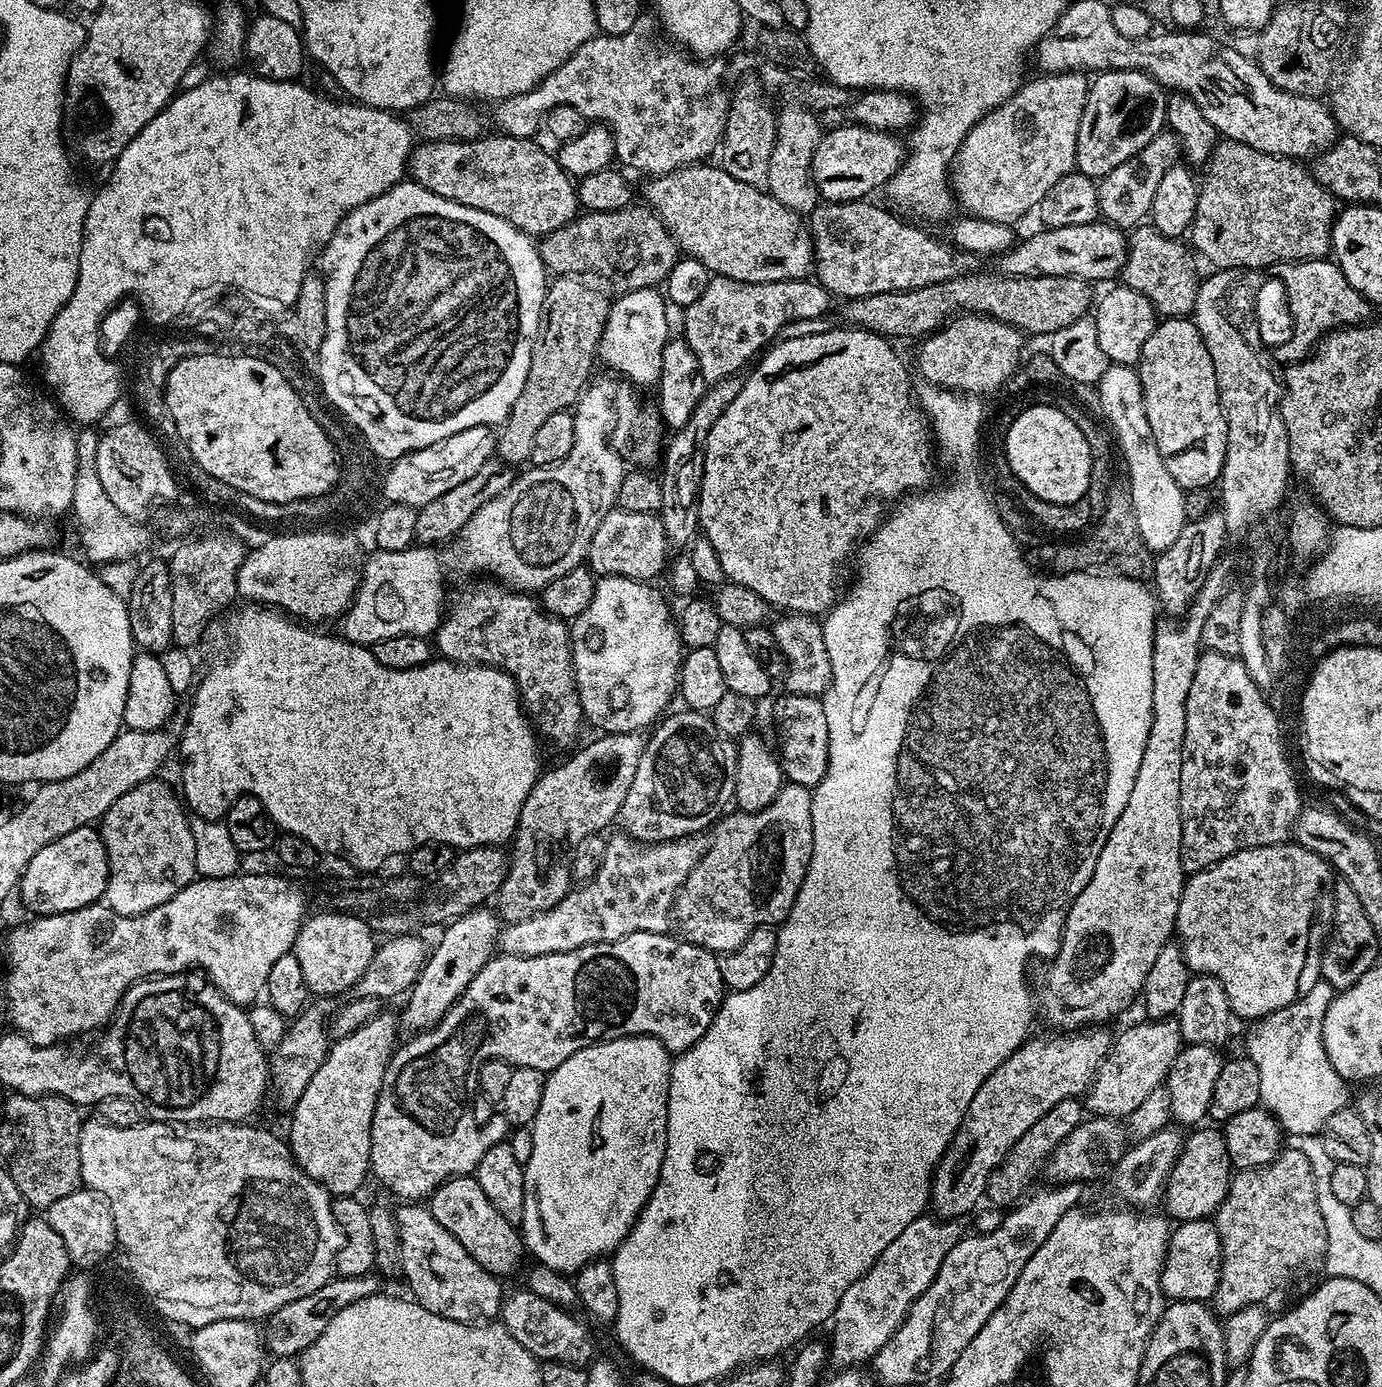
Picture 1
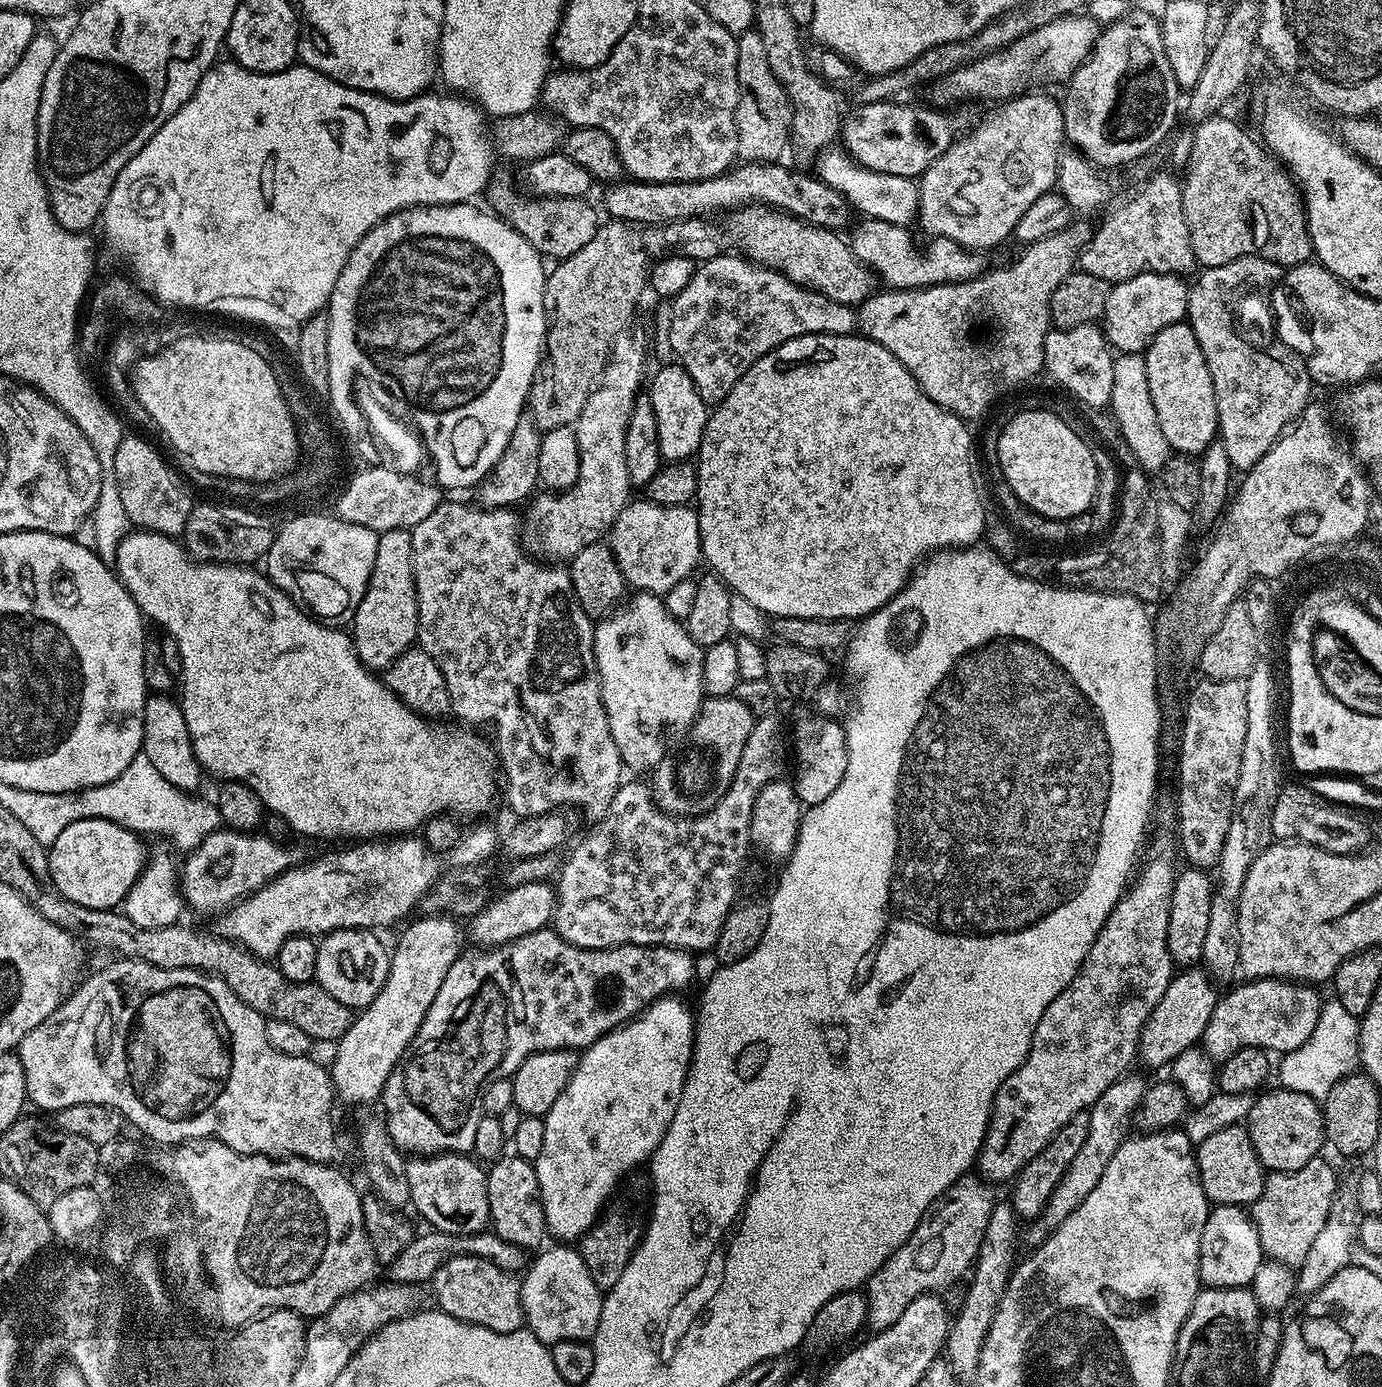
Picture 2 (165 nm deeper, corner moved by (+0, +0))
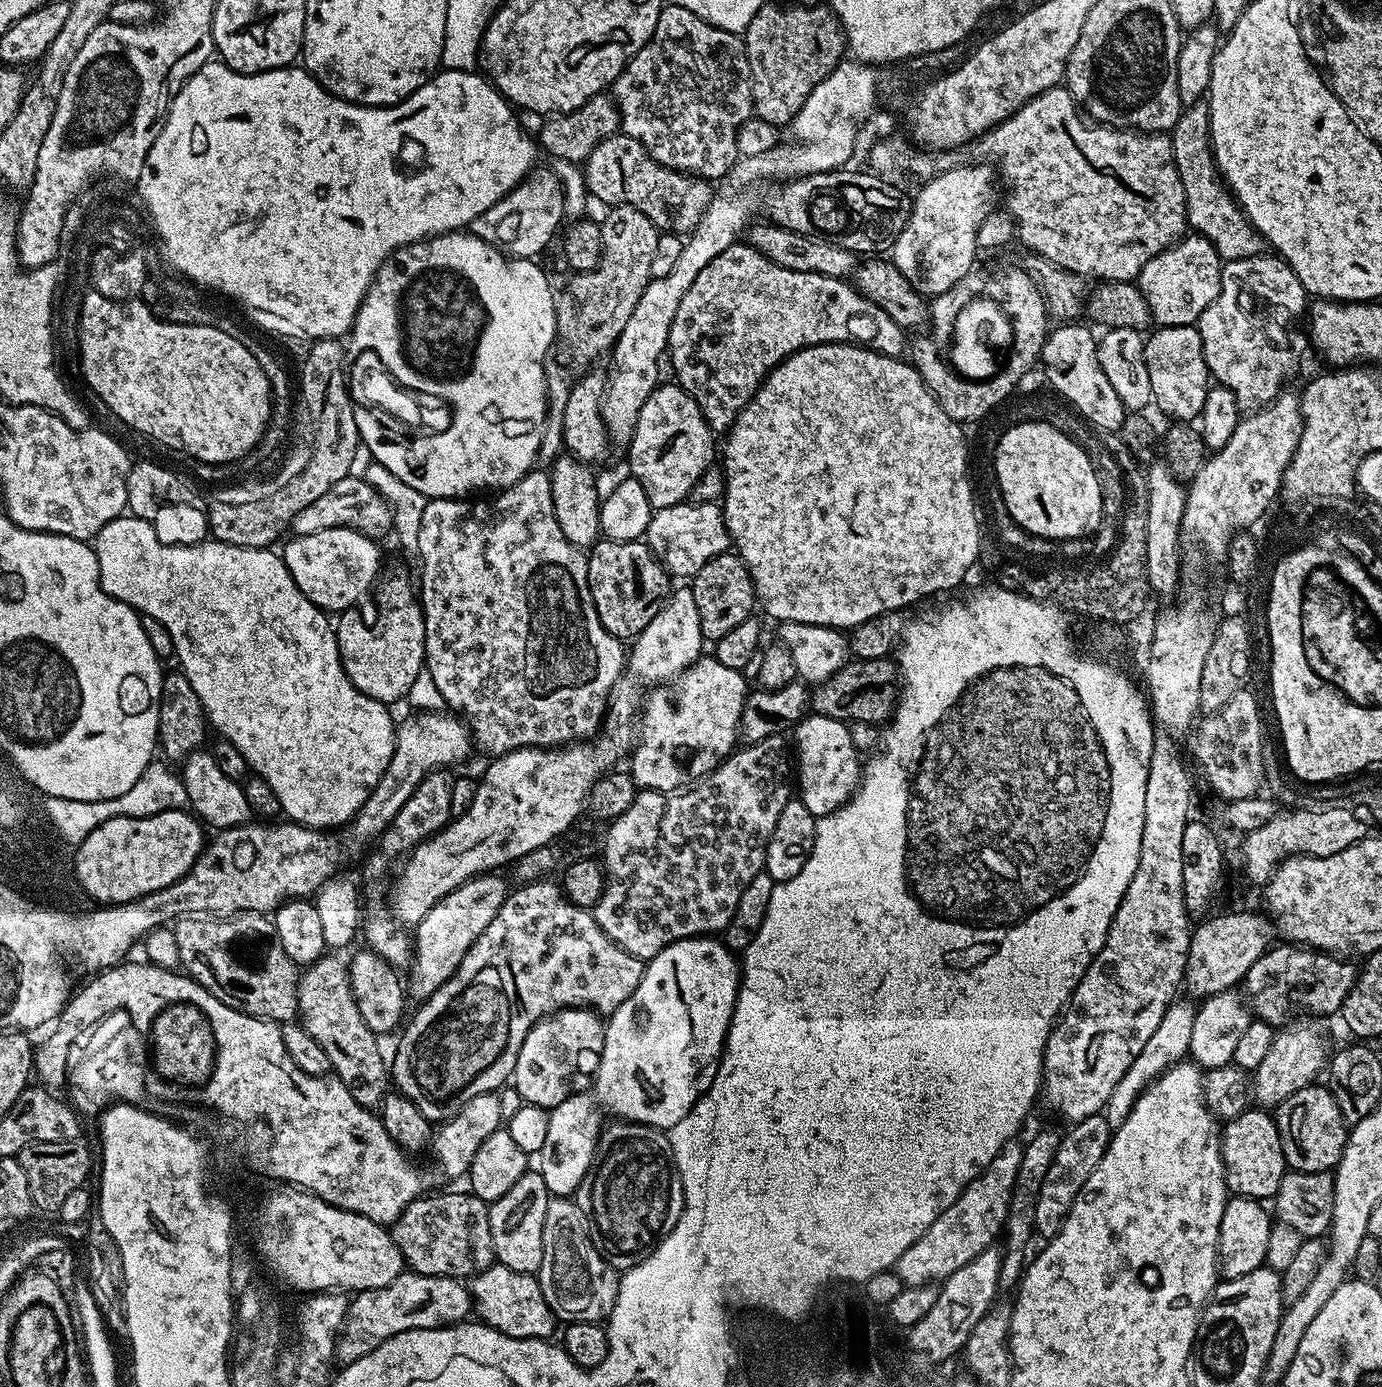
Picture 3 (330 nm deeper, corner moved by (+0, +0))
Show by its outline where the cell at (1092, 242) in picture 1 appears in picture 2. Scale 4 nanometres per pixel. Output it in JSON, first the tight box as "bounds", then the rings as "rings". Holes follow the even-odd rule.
{"bounds":[850,218,986,289],"rings":[[[871,218],[861,219],[861,224],[856,229],[851,229],[850,243],[854,254],[863,264],[872,269],[877,281],[885,289],[890,288],[928,288],[932,284],[957,284],[960,280],[970,280],[985,271],[986,263],[979,251],[962,247],[958,242],[947,240],[945,236],[937,236],[931,241],[929,248],[919,248],[914,237],[908,233],[909,229],[903,224],[882,222]]]}

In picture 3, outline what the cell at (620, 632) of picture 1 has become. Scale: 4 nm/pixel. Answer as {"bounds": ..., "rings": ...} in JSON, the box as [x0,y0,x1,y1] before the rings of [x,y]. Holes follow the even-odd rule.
{"bounds":[630,654,750,794],"rings":[[[704,654],[679,676],[676,686],[676,697],[667,692],[667,687],[656,686],[643,701],[638,717],[638,739],[630,753],[630,771],[637,789],[669,794],[687,789],[703,780],[708,773],[715,772],[716,765],[728,759],[737,747],[740,719],[750,691],[743,671],[730,670],[730,666],[722,666],[715,655]]]}

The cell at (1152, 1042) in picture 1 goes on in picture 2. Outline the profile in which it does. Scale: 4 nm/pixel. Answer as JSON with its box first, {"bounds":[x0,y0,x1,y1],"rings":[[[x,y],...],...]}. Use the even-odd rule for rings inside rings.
{"bounds":[1139,966,1218,1068],"rings":[[[1188,966],[1173,975],[1166,986],[1166,994],[1158,998],[1158,1006],[1154,1006],[1144,1029],[1140,1031],[1139,1063],[1148,1068],[1171,1065],[1184,1050],[1203,1041],[1206,1022],[1210,1022],[1210,1014],[1218,999],[1218,992],[1212,987],[1213,981],[1200,966]]]}

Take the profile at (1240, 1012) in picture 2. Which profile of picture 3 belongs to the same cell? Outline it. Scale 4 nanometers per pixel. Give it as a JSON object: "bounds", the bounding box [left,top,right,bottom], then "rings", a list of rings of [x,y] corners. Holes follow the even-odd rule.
{"bounds":[1242,943,1358,1026],"rings":[[[1277,943],[1261,954],[1258,962],[1254,962],[1244,975],[1242,992],[1247,1006],[1255,1019],[1273,1026],[1283,1026],[1304,1013],[1316,1018],[1325,1018],[1331,1012],[1332,1015],[1339,1013],[1346,994],[1350,994],[1350,986],[1354,986],[1358,971],[1355,963],[1347,964],[1344,960],[1347,959],[1337,959],[1335,955],[1317,952],[1314,948]]]}

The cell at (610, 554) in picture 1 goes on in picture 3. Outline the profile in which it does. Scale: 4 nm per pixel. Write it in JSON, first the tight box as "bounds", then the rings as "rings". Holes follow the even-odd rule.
{"bounds":[643,502,730,578],"rings":[[[685,502],[657,508],[653,511],[643,539],[652,555],[659,560],[672,578],[696,576],[698,570],[702,570],[702,566],[710,562],[710,558],[725,555],[730,548],[724,509],[719,503]]]}

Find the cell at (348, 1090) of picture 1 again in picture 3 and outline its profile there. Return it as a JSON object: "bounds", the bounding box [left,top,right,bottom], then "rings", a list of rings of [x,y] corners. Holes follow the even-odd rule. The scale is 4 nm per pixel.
{"bounds":[406,874,510,1002],"rings":[[[485,874],[467,880],[465,884],[446,894],[446,898],[435,904],[426,918],[415,925],[412,963],[407,973],[409,976],[406,976],[406,992],[411,999],[412,996],[416,1002],[430,999],[455,974],[470,946],[474,946],[482,930],[486,930],[486,926],[494,922],[498,910],[503,906],[510,891],[509,881],[505,880],[500,874]]]}

